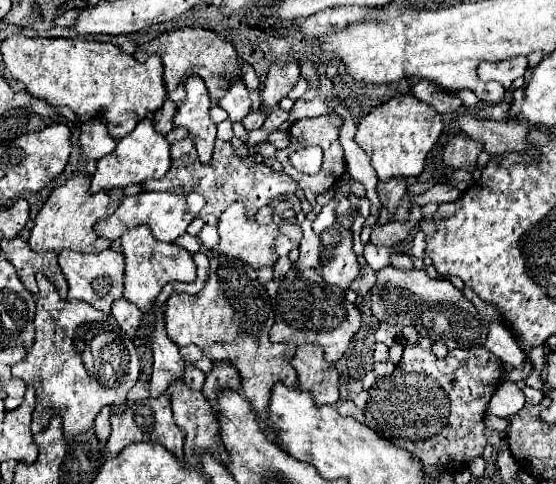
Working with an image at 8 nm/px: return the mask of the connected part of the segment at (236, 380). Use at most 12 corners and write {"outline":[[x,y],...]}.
{"outline":[[217,362],[203,394],[213,404],[221,388],[239,392],[241,378],[227,362]]}

